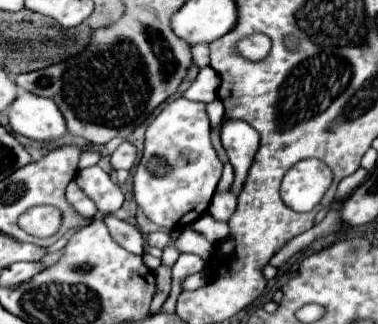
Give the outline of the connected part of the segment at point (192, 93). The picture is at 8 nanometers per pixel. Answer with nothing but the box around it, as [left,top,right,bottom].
[183,67,219,103]

